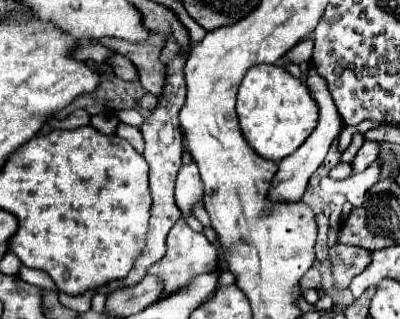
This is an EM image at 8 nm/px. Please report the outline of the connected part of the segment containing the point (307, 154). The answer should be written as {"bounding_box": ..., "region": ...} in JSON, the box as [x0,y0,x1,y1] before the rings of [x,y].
{"bounding_box":[270,61,342,201],"region":[[[310,61],[310,65],[308,65],[306,87],[308,87],[308,91],[312,93],[312,97],[314,97],[316,103],[318,103],[320,121],[318,121],[316,129],[310,133],[310,137],[300,145],[300,149],[278,163],[278,173],[276,173],[276,177],[274,177],[274,187],[272,187],[272,193],[270,193],[272,199],[278,197],[278,199],[282,199],[282,201],[300,201],[300,199],[302,199],[302,193],[304,193],[304,189],[306,189],[306,185],[308,185],[308,179],[310,179],[312,173],[322,165],[322,161],[324,161],[324,157],[326,157],[332,141],[340,135],[340,129],[342,129],[342,117],[340,117],[340,113],[338,113],[338,109],[336,109],[336,105],[334,105],[334,101],[332,101],[332,95],[330,95],[330,91],[328,91],[328,85],[326,85],[326,81],[320,77],[320,73],[316,71],[316,67],[314,67],[312,61]]]}

